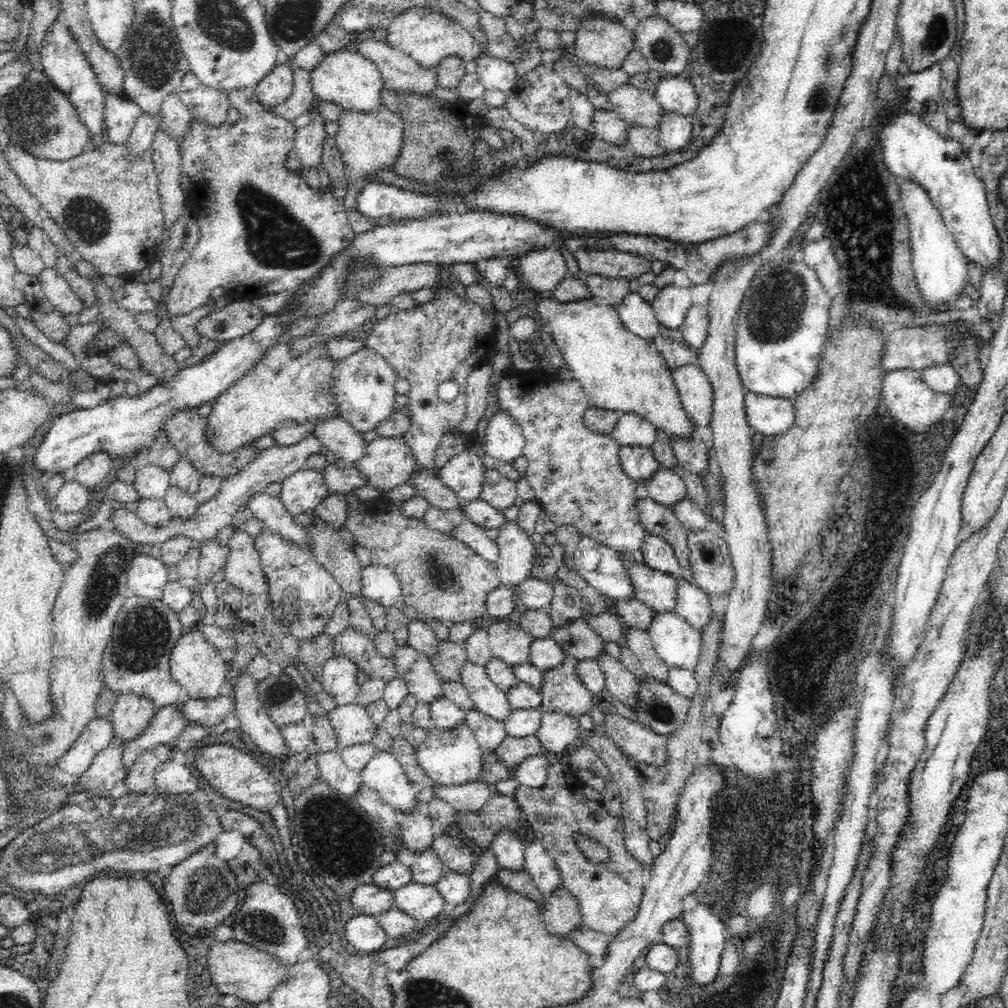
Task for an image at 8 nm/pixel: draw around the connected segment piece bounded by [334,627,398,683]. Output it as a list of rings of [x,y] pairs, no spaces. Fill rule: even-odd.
[[[352,627],[346,628],[338,638],[334,638],[334,652],[336,656],[350,658],[368,677],[382,678],[386,683],[398,677],[393,657],[380,654],[370,636]]]

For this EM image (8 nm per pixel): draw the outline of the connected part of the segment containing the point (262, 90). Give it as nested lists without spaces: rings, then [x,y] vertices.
[[[281,60],[268,75],[256,83],[253,91],[262,106],[275,107],[292,94],[292,84],[294,84],[294,71],[288,63]]]

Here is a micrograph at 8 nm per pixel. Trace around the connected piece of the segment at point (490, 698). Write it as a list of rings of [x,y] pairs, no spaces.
[[[467,660],[461,668],[462,683],[469,692],[473,708],[496,722],[506,722],[514,708],[510,706],[507,693],[499,689],[487,675],[485,667]]]

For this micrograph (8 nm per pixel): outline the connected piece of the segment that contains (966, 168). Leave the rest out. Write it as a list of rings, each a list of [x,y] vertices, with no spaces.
[[[902,113],[890,117],[877,134],[887,169],[898,180],[910,179],[928,191],[940,211],[950,235],[969,264],[976,263],[982,271],[996,270],[1000,262],[1000,239],[990,214],[985,184],[975,176],[975,168],[956,140],[944,139],[918,115]]]

